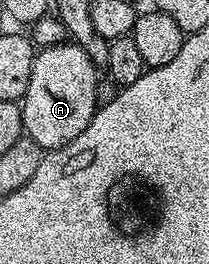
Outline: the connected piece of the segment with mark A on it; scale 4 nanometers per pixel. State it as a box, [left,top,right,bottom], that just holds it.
[22,42,98,150]

